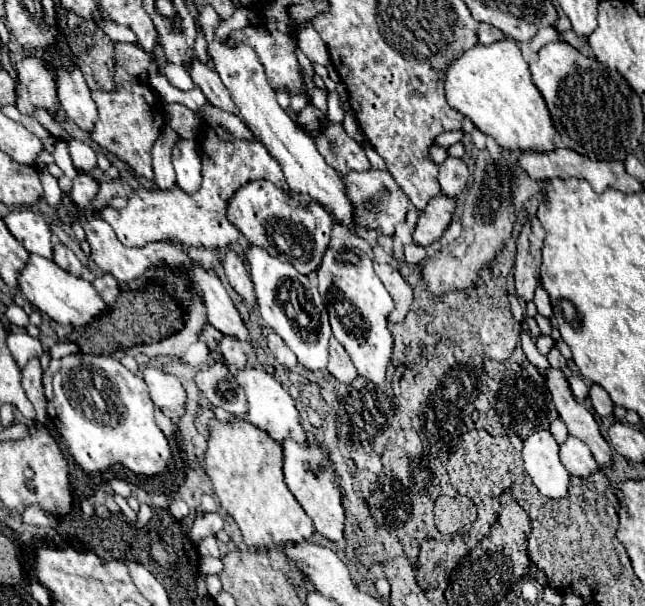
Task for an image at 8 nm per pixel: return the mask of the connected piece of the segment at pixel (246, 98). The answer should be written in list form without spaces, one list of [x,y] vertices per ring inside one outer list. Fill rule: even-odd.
[[[203,7],[203,11],[195,13],[197,25],[205,31],[207,43],[209,43],[209,55],[215,61],[215,71],[219,73],[223,85],[231,91],[233,101],[239,105],[241,119],[245,125],[253,131],[253,135],[267,147],[267,151],[279,161],[283,167],[287,185],[295,193],[309,193],[311,199],[319,201],[325,209],[329,209],[337,221],[341,221],[347,227],[353,227],[353,205],[345,197],[345,185],[343,179],[335,173],[331,165],[325,163],[323,155],[317,151],[315,141],[303,127],[299,127],[277,103],[273,87],[267,83],[263,65],[259,63],[255,51],[247,47],[245,43],[237,43],[235,47],[229,45],[229,41],[221,43],[213,37],[215,25],[221,21],[221,17],[215,13],[213,7]]]

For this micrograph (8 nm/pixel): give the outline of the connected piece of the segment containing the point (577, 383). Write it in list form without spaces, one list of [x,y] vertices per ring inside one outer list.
[[[575,375],[569,377],[569,387],[571,387],[575,399],[579,399],[579,401],[585,401],[585,399],[587,399],[587,395],[589,395],[589,385],[587,385],[581,377],[575,377]]]

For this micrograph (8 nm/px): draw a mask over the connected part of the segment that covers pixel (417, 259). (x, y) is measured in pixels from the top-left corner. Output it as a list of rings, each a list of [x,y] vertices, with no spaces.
[[[411,243],[411,245],[405,247],[405,265],[417,265],[417,263],[421,263],[425,257],[427,257],[427,253],[425,253],[425,249],[423,249],[421,245]]]

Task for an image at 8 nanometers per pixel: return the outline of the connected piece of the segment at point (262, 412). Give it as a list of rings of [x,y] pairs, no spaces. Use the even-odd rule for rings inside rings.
[[[245,367],[243,371],[233,371],[233,375],[247,395],[247,417],[245,419],[251,425],[259,427],[261,431],[267,431],[267,435],[275,439],[277,443],[283,443],[285,439],[295,439],[295,443],[307,445],[305,431],[299,423],[299,411],[295,409],[295,401],[275,377],[271,377],[269,373],[261,369],[251,369],[251,367]]]

